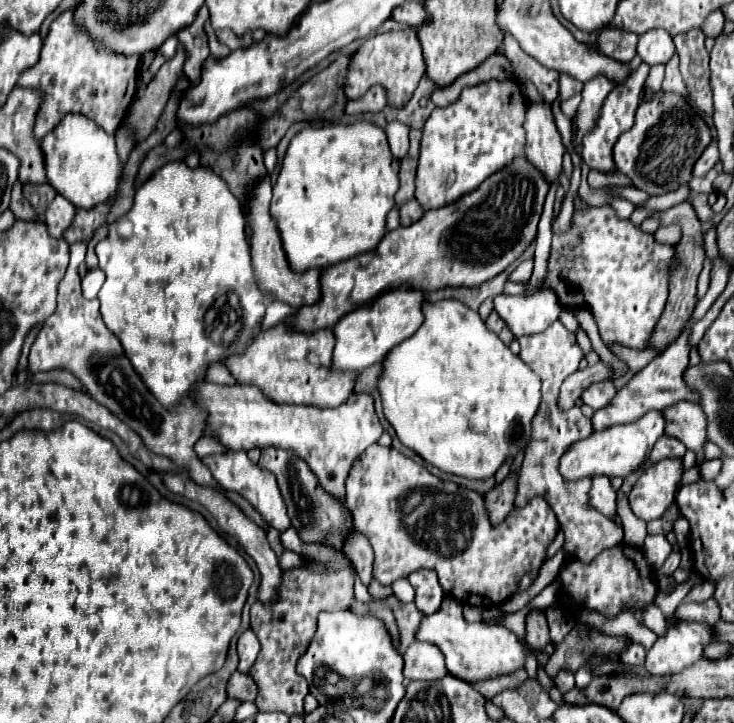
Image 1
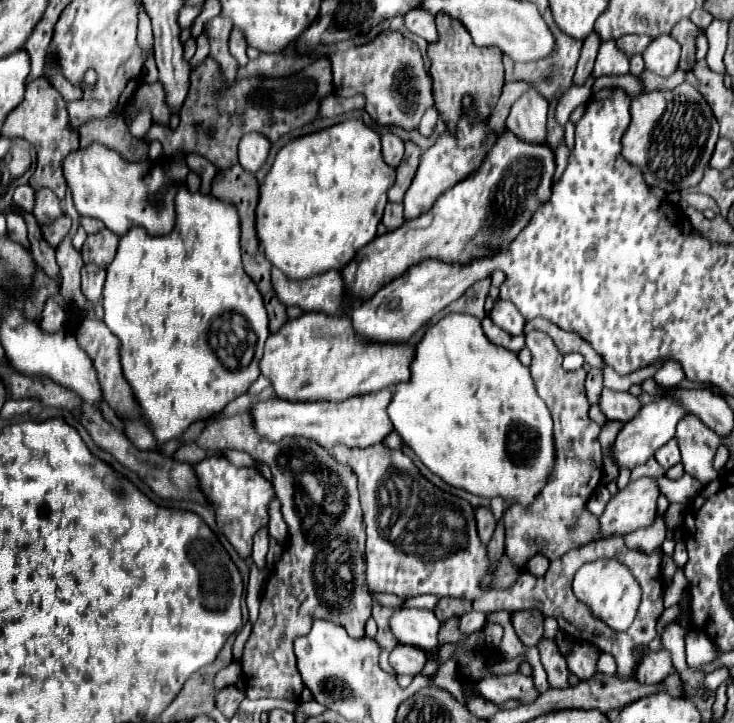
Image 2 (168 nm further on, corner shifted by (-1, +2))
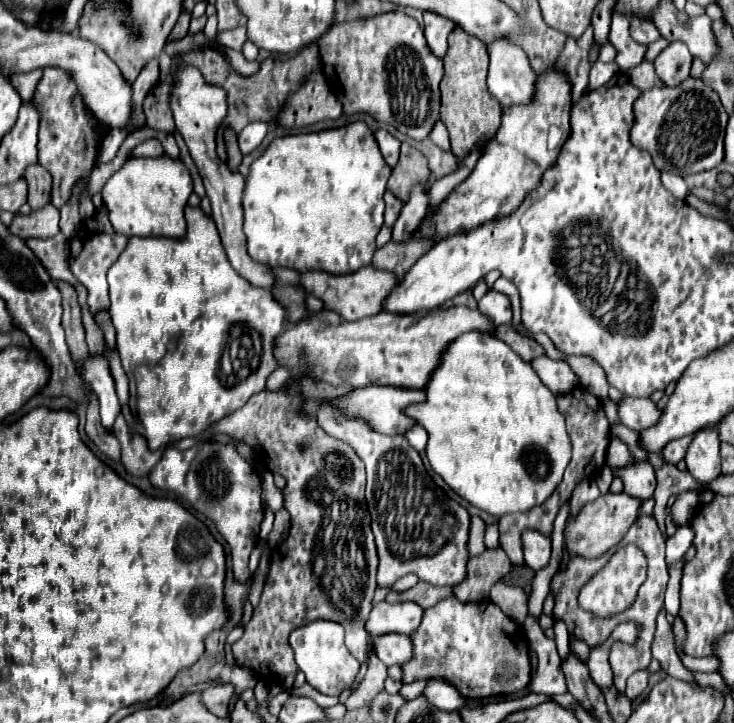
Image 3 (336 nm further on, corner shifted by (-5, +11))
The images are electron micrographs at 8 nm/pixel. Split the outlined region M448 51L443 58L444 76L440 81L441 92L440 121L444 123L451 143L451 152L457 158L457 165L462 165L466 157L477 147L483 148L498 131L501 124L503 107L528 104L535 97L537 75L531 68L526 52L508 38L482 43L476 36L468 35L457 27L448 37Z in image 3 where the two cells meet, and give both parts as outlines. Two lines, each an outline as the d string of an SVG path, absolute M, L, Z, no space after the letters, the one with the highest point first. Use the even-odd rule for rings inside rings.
M457 27L448 37L448 51L443 58L444 76L440 81L440 121L444 123L451 143L451 152L462 165L477 147L483 148L498 131L503 106L492 97L487 88L488 53L485 43Z
M508 38L492 40L492 43L485 42L485 48L489 59L487 88L491 96L503 107L531 103L535 97L537 75L529 64L526 52Z

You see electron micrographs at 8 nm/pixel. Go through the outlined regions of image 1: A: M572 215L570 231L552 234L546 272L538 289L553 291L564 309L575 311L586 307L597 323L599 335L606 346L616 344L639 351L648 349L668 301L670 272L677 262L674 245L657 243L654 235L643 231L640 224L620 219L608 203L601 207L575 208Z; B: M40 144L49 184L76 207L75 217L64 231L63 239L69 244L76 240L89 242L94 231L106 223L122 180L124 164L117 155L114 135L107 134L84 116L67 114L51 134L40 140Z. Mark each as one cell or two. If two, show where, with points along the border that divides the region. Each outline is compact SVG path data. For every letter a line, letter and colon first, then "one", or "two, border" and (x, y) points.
A: one
B: two, border (110, 205), (102, 203), (90, 209), (76, 210)

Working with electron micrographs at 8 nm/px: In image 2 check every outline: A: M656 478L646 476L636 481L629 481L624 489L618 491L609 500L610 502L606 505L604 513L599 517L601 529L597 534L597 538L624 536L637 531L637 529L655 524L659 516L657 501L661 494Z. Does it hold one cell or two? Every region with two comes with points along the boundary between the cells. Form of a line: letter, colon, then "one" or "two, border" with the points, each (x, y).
A: one

